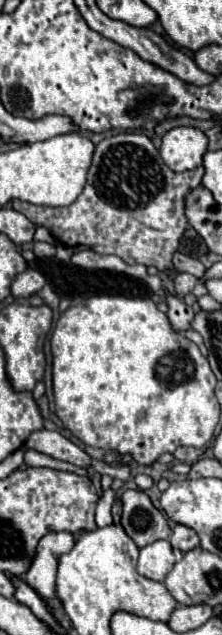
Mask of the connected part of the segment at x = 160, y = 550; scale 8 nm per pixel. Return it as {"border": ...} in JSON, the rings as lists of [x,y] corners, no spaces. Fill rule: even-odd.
{"border":[[[155,541],[141,549],[137,571],[153,581],[163,581],[169,569],[175,565],[175,555],[169,541]]]}

